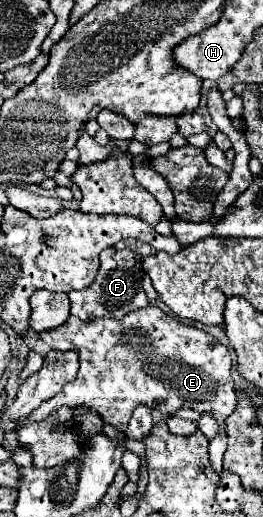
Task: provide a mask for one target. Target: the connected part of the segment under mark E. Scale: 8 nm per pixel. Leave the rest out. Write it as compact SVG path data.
M148 305L144 309L136 309L128 315L124 315L122 319L80 321L78 317L70 315L68 321L62 323L60 327L40 333L40 339L56 351L78 351L80 375L76 375L76 379L70 385L66 385L58 395L44 401L36 411L32 411L30 415L24 415L20 421L16 421L16 429L30 425L30 423L44 421L52 415L52 411L56 411L60 407L86 405L86 407L98 411L104 417L104 421L114 425L118 431L126 431L128 421L132 417L132 411L140 403L160 409L162 415L166 415L166 417L174 415L174 411L178 411L180 407L192 407L198 413L204 413L204 411L214 413L214 417L220 423L220 433L210 441L208 451L210 451L212 469L218 475L222 473L222 455L224 455L224 447L226 447L226 443L224 443L224 419L228 415L232 415L232 411L236 409L236 393L234 393L234 381L230 377L230 367L232 367L230 353L210 333L206 333L194 325L182 323L180 319L164 313L158 305Z

